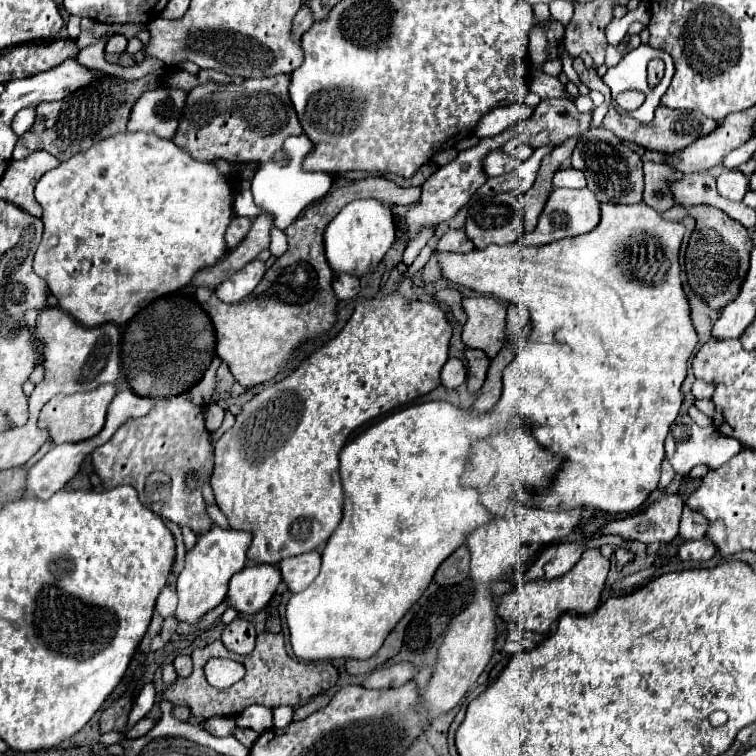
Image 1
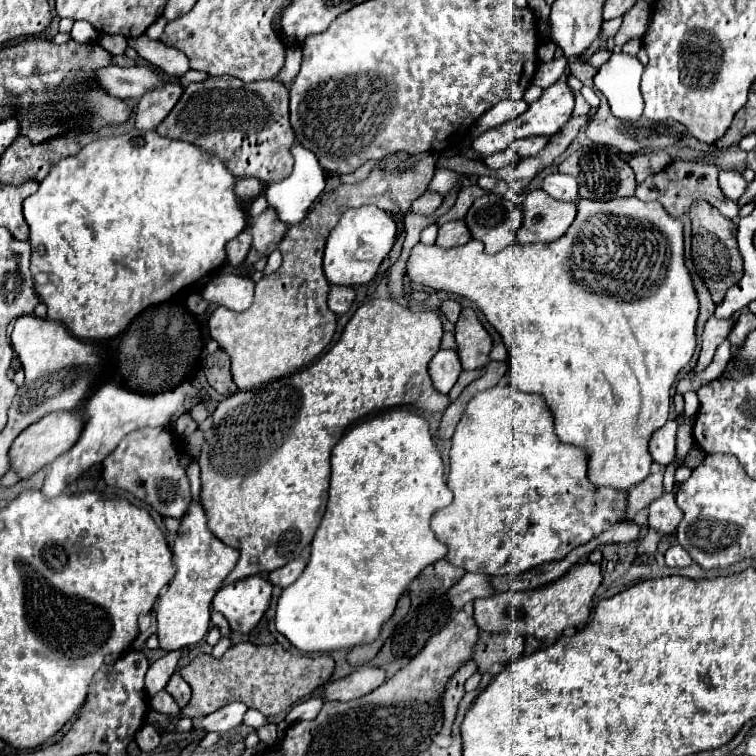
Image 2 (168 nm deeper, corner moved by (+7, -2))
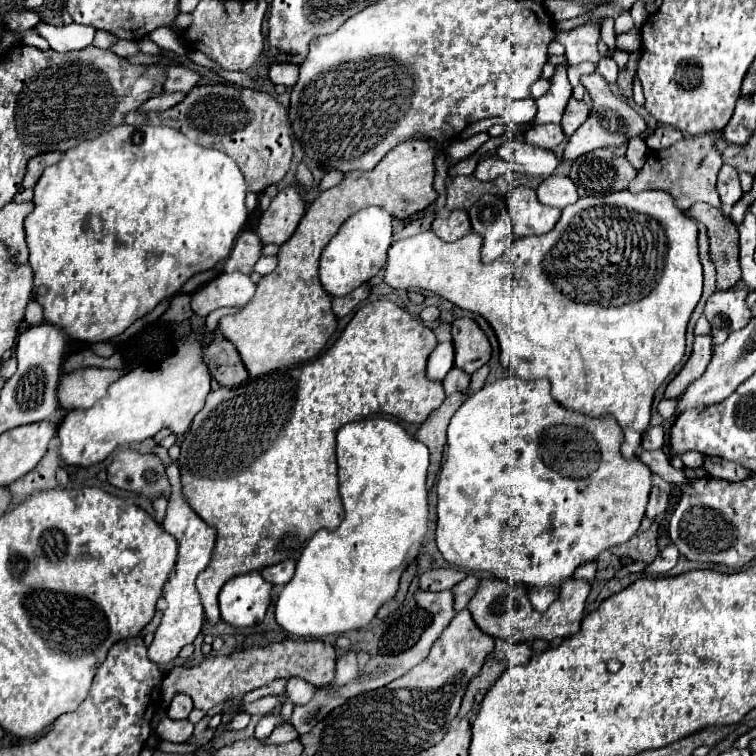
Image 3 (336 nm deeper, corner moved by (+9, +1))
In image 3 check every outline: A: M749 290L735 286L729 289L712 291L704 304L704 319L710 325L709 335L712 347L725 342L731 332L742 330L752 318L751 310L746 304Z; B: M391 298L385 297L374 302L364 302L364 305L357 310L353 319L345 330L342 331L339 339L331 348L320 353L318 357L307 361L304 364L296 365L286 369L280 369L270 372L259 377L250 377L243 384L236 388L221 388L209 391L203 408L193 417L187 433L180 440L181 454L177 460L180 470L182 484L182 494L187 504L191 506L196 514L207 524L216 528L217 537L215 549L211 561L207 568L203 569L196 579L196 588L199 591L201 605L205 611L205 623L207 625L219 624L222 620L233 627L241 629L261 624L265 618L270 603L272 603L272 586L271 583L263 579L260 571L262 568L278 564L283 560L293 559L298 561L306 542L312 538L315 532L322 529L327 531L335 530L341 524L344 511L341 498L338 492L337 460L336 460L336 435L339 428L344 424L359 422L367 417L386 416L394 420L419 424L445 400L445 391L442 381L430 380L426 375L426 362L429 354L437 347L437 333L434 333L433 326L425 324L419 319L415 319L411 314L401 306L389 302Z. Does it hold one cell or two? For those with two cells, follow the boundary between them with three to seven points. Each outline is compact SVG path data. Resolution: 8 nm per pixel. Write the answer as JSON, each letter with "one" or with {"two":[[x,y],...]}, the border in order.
{"A":"one","B":{"two":[[259,571],[239,573],[220,588],[216,603],[222,619]]}}

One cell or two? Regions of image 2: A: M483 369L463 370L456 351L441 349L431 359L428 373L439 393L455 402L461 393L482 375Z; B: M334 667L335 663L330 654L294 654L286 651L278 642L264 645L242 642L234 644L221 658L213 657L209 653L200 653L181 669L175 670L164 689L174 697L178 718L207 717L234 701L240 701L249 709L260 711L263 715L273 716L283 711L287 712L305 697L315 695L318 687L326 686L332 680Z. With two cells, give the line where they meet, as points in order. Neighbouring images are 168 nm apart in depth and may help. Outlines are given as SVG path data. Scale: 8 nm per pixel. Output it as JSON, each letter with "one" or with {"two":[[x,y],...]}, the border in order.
{"A":{"two":[[463,370],[448,391],[448,395]]},"B":{"two":[[177,672],[189,686],[188,701],[177,709]]}}

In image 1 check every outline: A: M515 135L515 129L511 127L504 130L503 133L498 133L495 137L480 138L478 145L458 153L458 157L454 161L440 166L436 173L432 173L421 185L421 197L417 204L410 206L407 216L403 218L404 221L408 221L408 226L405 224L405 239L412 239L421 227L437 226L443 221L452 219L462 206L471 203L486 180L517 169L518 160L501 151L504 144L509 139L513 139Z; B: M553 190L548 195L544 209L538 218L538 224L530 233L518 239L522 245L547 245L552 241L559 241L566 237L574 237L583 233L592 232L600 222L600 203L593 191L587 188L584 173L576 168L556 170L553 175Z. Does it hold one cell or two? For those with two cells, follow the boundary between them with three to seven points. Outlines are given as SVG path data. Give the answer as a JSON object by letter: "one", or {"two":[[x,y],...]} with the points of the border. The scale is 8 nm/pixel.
{"A":{"two":[[500,150],[491,150],[481,162],[483,171],[488,178]]},"B":{"two":[[586,187],[577,189],[553,188]]}}

